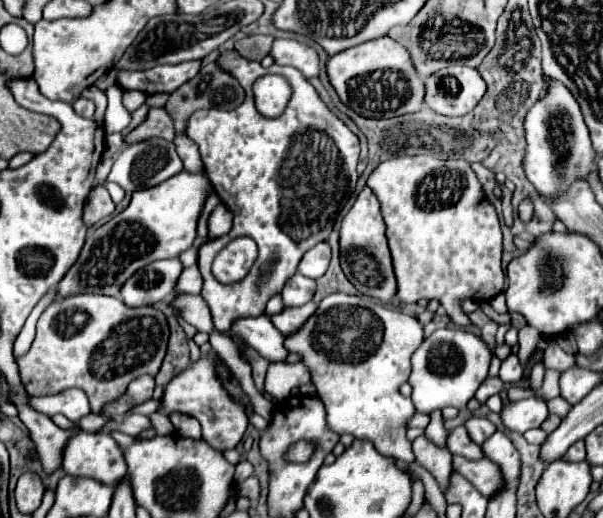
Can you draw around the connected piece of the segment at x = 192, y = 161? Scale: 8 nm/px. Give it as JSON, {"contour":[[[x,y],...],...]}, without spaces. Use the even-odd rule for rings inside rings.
{"contour":[[[175,135],[175,147],[177,147],[177,153],[179,153],[183,165],[185,165],[185,171],[191,171],[191,173],[203,171],[203,163],[201,163],[197,145],[187,135]]]}

